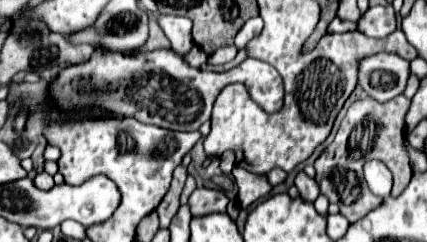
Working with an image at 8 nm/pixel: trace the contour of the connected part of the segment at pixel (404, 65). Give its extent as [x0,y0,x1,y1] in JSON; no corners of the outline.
[358,54,410,102]

